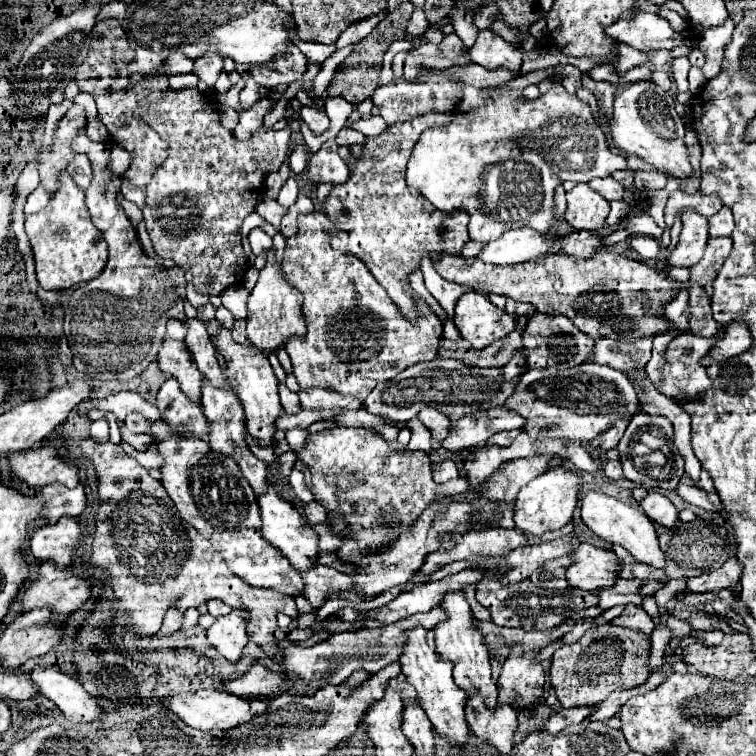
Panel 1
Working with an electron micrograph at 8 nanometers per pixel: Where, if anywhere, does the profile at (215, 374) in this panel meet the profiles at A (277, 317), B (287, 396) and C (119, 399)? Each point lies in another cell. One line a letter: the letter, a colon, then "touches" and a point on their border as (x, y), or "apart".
A: apart
B: apart
C: apart

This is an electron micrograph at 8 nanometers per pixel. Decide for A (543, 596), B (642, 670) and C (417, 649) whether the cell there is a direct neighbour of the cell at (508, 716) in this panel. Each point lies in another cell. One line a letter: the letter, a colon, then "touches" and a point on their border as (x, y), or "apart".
A: apart
B: apart
C: touches (464, 713)

